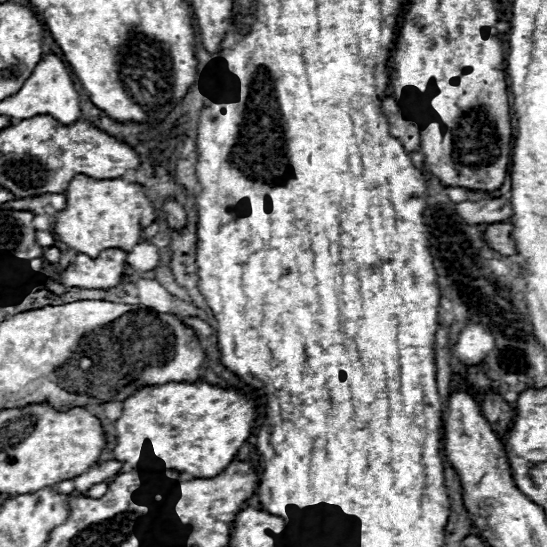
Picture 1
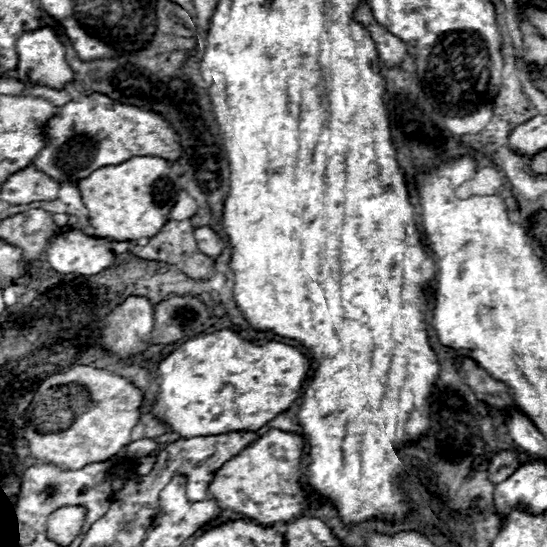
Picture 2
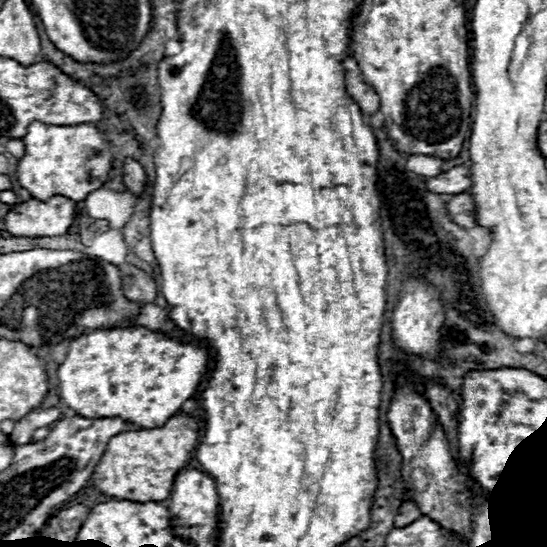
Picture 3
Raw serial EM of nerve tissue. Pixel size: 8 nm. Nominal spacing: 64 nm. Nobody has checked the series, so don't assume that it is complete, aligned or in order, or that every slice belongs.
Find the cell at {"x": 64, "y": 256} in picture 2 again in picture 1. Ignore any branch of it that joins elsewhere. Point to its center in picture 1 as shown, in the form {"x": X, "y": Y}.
{"x": 91, "y": 273}

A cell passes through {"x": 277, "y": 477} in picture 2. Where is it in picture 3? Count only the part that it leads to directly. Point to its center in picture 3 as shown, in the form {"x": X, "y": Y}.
{"x": 139, "y": 466}

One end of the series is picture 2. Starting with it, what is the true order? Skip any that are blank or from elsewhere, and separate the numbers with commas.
2, 3, 1

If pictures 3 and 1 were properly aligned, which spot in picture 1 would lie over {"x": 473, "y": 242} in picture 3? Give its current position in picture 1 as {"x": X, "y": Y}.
{"x": 523, "y": 266}

